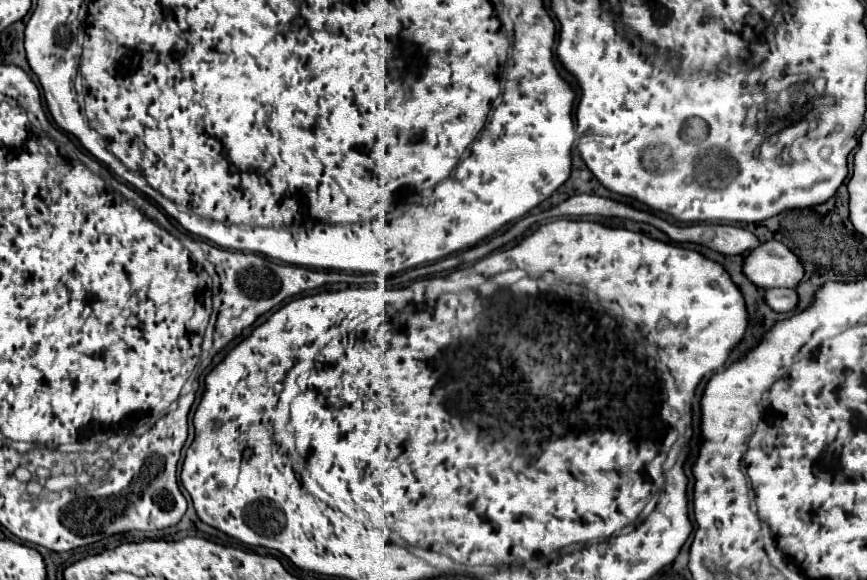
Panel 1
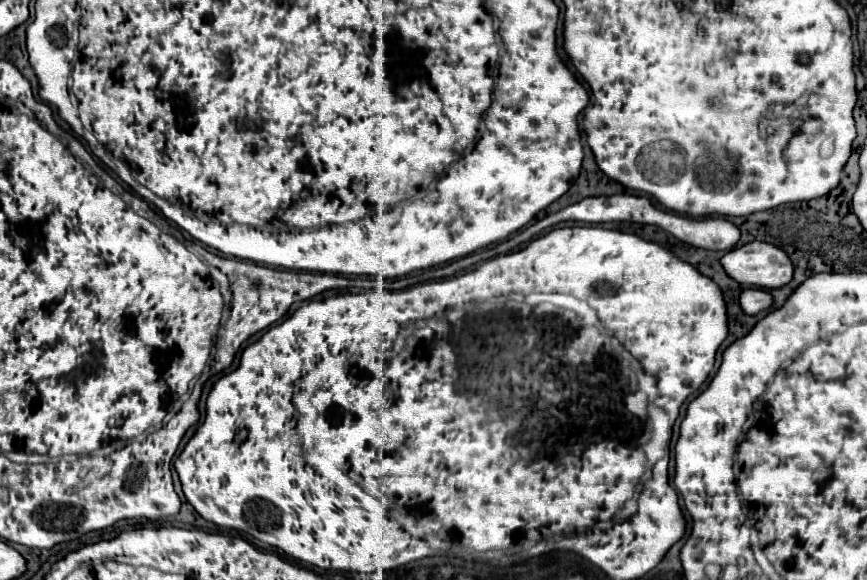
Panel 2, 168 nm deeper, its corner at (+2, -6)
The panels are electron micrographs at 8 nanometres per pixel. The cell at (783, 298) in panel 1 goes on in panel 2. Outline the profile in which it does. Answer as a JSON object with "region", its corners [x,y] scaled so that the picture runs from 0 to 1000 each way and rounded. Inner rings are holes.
{"region":[[[863,497],[854,507],[854,528],[860,541],[877,541],[877,538],[886,534],[890,528],[890,521],[893,521],[893,514],[884,500]]]}

